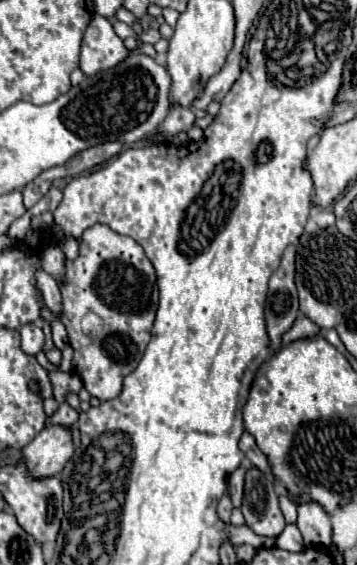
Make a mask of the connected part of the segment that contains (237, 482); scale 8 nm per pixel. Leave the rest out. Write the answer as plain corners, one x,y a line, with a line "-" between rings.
238,467
230,479
228,479
228,497
232,499
234,507
240,507
242,505
242,491
244,491
244,473
246,469
244,467

